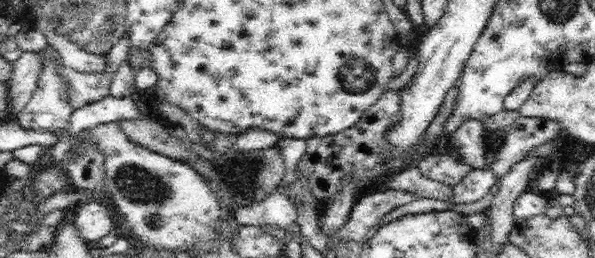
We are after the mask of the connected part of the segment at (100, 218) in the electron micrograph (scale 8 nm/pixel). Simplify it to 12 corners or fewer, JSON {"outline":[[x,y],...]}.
{"outline":[[86,200],[74,220],[86,242],[99,241],[114,226],[107,205]]}

